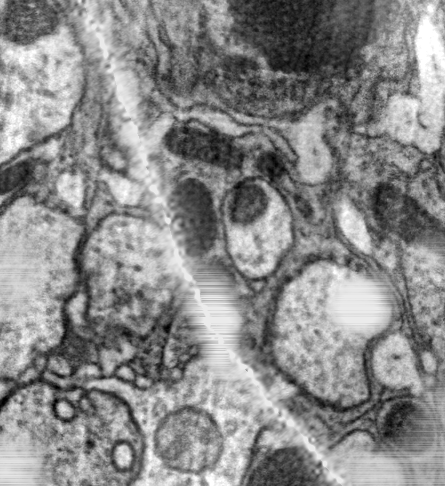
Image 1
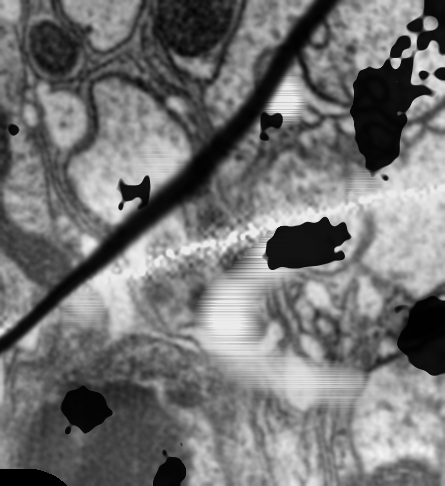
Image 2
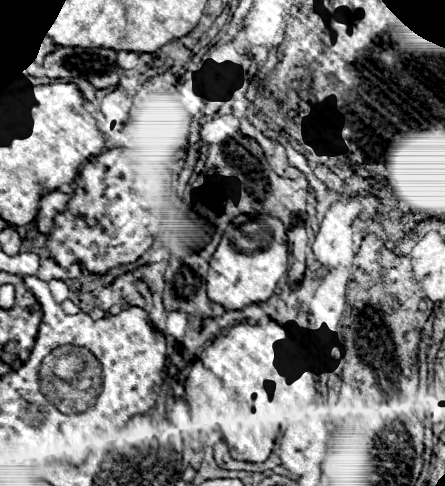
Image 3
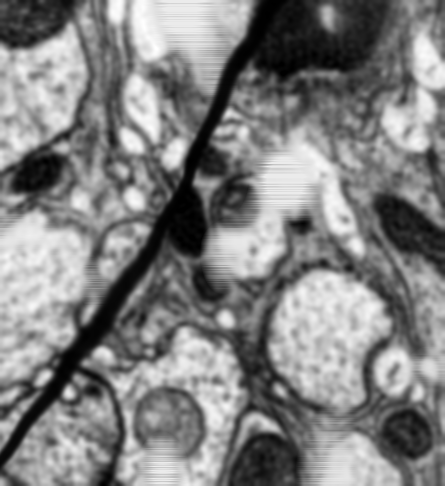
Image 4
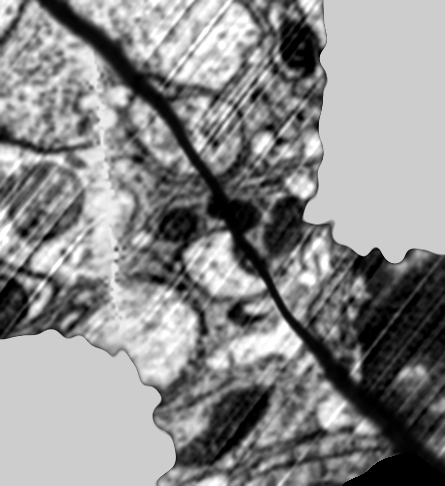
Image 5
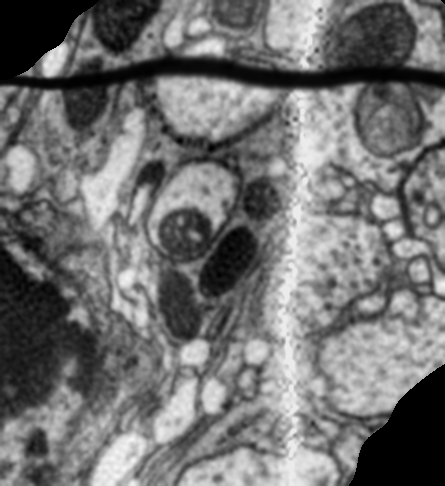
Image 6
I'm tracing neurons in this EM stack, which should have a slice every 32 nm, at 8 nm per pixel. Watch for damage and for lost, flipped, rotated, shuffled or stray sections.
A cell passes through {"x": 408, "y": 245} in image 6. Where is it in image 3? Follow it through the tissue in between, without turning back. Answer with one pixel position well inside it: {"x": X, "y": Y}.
{"x": 28, "y": 264}

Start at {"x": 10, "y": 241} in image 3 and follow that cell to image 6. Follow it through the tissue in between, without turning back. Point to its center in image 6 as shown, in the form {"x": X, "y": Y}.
{"x": 419, "y": 271}

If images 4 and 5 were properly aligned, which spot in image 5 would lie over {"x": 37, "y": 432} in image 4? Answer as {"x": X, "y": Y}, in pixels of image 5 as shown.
{"x": 46, "y": 65}

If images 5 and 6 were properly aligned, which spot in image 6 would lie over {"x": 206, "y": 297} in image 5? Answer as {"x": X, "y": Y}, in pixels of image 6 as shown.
{"x": 187, "y": 159}

